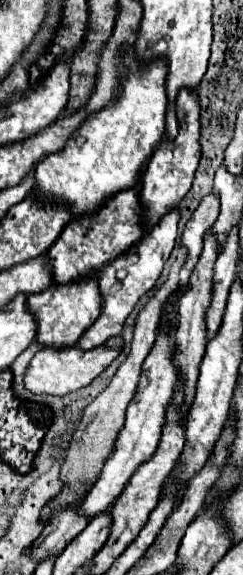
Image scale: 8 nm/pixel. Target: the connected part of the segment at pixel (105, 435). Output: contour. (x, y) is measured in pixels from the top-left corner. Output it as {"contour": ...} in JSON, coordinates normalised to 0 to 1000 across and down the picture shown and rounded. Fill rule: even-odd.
{"contour":[[[741,428],[733,435],[733,449],[724,456],[708,459],[708,470],[700,470],[700,480],[691,487],[675,490],[675,497],[658,501],[658,508],[642,508],[617,525],[593,532],[593,539],[568,546],[568,557],[560,557],[560,567],[551,567],[551,588],[543,588],[543,609],[527,616],[527,623],[502,630],[502,637],[477,643],[453,671],[395,692],[379,696],[354,710],[346,710],[346,720],[337,720],[337,730],[313,744],[313,755],[305,755],[305,772],[288,776],[280,783],[280,793],[255,807],[255,838],[263,838],[263,849],[255,849],[255,859],[239,859],[239,866],[222,866],[222,873],[206,873],[206,890],[222,890],[222,880],[272,880],[272,873],[305,873],[305,866],[346,866],[329,845],[337,838],[370,838],[387,842],[403,835],[403,824],[420,817],[420,807],[428,800],[453,793],[453,783],[469,779],[469,762],[486,755],[486,748],[510,741],[510,723],[519,723],[519,710],[527,703],[543,699],[543,692],[560,689],[560,675],[568,675],[568,661],[576,661],[576,650],[584,650],[584,633],[601,626],[601,619],[617,616],[626,602],[634,602],[634,588],[650,581],[650,567],[658,567],[658,546],[667,546],[667,532],[683,529],[691,515],[708,515],[724,504],[733,504],[733,473],[741,466],[765,459],[765,449],[774,449],[774,435],[757,428]]]}

